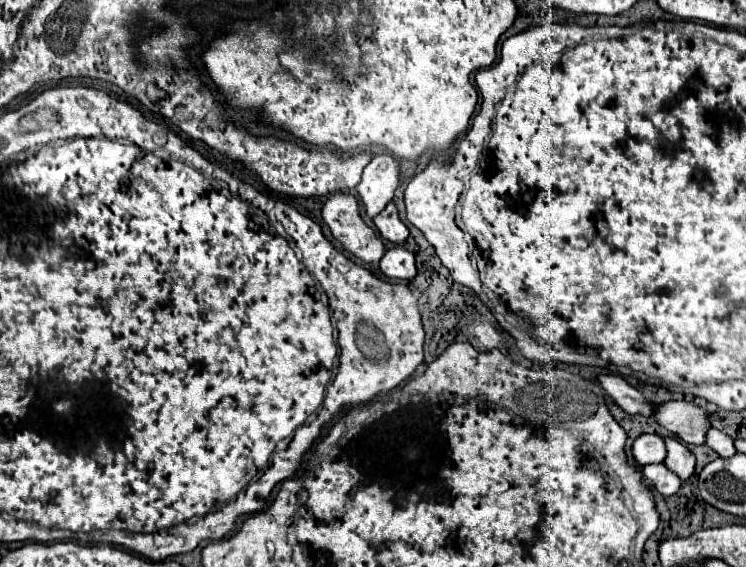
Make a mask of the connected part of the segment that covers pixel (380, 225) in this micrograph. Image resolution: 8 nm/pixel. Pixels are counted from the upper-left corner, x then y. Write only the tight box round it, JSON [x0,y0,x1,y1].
[374,202,408,244]

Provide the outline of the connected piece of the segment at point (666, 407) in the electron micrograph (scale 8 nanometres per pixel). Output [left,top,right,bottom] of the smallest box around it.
[652,402,710,444]

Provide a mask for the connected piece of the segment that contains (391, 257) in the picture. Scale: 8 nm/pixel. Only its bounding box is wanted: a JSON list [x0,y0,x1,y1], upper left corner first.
[380,246,416,280]

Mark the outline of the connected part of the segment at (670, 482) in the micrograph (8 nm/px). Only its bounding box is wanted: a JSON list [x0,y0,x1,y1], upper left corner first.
[640,464,682,496]

